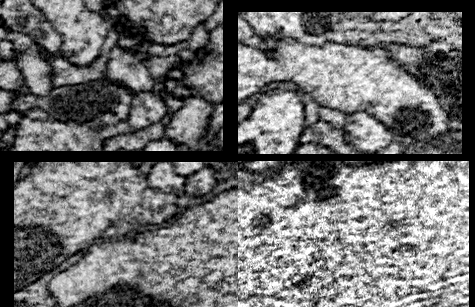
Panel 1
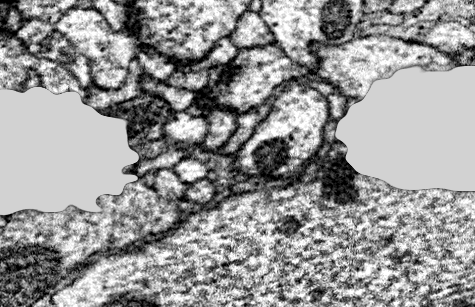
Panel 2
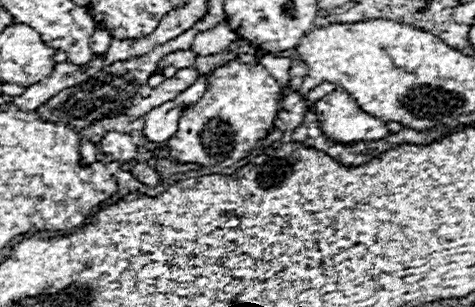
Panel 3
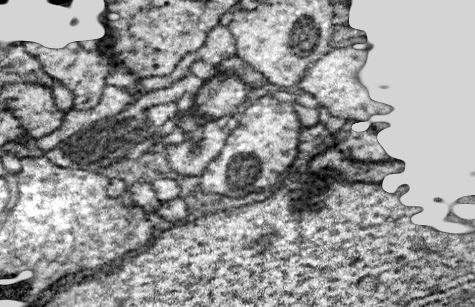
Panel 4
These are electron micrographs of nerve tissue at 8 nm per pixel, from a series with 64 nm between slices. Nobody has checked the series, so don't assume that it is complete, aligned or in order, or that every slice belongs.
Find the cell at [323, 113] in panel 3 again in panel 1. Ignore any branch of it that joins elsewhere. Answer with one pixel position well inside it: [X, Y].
[366, 134]

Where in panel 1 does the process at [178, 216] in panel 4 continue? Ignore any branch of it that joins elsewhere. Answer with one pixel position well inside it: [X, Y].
[205, 181]

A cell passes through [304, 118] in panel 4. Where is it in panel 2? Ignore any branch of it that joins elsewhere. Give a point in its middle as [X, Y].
[337, 102]

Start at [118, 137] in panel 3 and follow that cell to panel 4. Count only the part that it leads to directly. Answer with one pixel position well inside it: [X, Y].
[143, 194]

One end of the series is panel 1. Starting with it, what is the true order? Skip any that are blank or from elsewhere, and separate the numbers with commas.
1, 2, 4, 3

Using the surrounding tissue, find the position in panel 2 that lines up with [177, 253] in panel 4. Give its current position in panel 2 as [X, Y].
[199, 235]

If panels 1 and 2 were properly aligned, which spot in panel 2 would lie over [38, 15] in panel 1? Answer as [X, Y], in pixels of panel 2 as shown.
[62, 41]

